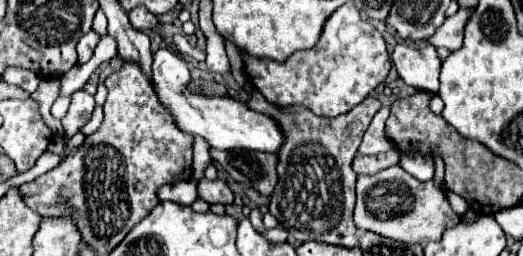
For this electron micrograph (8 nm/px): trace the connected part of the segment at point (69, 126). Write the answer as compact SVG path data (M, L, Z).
M82 90L74 92L74 102L70 104L68 114L62 118L62 128L64 128L64 150L62 150L62 160L66 158L66 142L80 132L80 128L90 120L94 110L94 98Z

